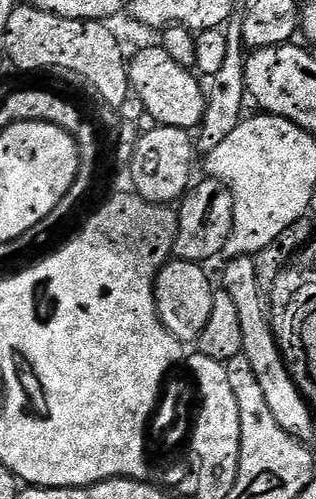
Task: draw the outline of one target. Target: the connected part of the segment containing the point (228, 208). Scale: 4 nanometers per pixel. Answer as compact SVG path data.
M206 177L203 183L195 182L182 196L176 210L178 232L172 252L174 259L206 265L209 259L225 252L226 242L234 228L234 198L224 183L213 177Z

